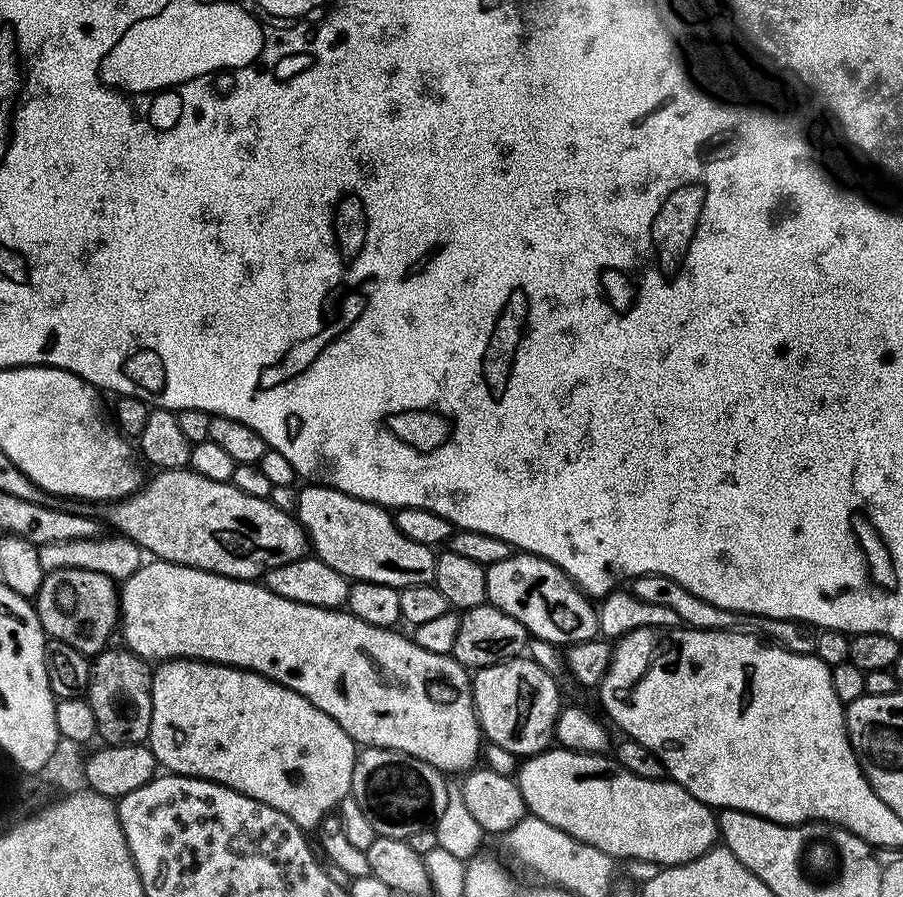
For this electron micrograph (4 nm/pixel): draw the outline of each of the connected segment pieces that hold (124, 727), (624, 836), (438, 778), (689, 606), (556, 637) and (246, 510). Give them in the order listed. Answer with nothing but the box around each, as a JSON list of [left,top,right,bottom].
[[86,646,152,745],[518,746,718,866],[350,747,449,841],[631,574,816,656],[487,554,602,646],[103,467,310,582]]

